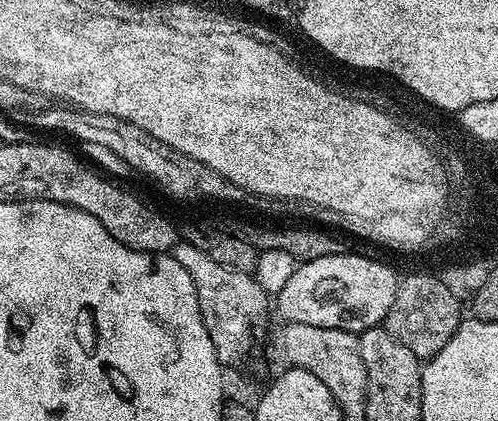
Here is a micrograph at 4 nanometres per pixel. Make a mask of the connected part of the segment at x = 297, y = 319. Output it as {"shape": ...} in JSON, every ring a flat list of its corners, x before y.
{"shape":[[339,250,336,254,303,260,295,267,291,278,276,295,278,312,286,324,339,328,357,334,369,328,379,327,385,321,388,310,396,298,399,279,399,273,394,273,388,265,381,264,370,256,357,256,354,252]]}

